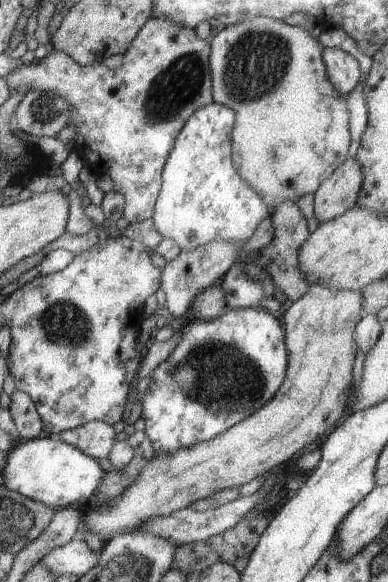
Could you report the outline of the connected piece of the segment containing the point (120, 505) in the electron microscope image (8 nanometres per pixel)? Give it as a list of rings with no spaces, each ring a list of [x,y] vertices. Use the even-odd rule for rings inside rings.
[[[313,284],[307,293],[294,301],[283,315],[288,364],[284,384],[275,392],[269,403],[243,421],[220,433],[215,439],[200,442],[191,448],[181,448],[172,454],[156,455],[139,474],[139,477],[111,503],[105,506],[88,505],[83,523],[107,543],[112,535],[137,531],[148,519],[169,515],[187,508],[194,501],[211,497],[229,488],[239,489],[259,475],[267,474],[275,466],[297,457],[322,440],[337,427],[337,421],[347,414],[353,385],[353,361],[357,357],[354,340],[355,328],[364,316],[364,296],[353,290],[333,291]]]

